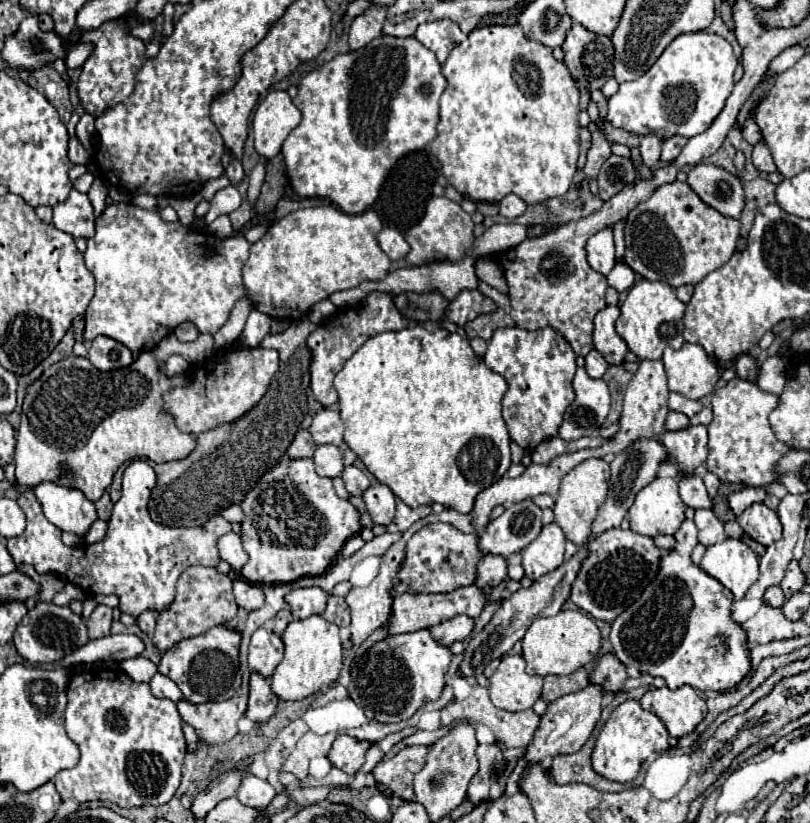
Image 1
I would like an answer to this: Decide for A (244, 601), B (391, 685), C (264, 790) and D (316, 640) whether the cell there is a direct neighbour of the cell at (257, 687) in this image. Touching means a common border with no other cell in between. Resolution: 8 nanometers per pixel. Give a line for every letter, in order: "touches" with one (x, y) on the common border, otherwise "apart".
A: apart
B: apart
C: apart
D: touches (272, 690)

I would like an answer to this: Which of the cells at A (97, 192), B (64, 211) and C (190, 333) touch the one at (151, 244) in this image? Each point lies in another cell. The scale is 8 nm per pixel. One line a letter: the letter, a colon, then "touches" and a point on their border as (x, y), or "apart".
A: touches (103, 212)
B: touches (95, 229)
C: touches (191, 322)

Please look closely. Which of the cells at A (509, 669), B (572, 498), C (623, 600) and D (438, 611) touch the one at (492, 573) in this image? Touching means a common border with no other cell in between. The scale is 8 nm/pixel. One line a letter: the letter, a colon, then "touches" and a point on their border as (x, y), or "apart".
A: apart
B: apart
C: apart
D: touches (491, 589)

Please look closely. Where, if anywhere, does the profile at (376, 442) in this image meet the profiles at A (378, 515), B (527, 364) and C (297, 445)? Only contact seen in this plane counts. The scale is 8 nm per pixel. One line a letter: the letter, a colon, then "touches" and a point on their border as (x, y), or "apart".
A: touches (389, 488)
B: touches (503, 395)
C: apart

